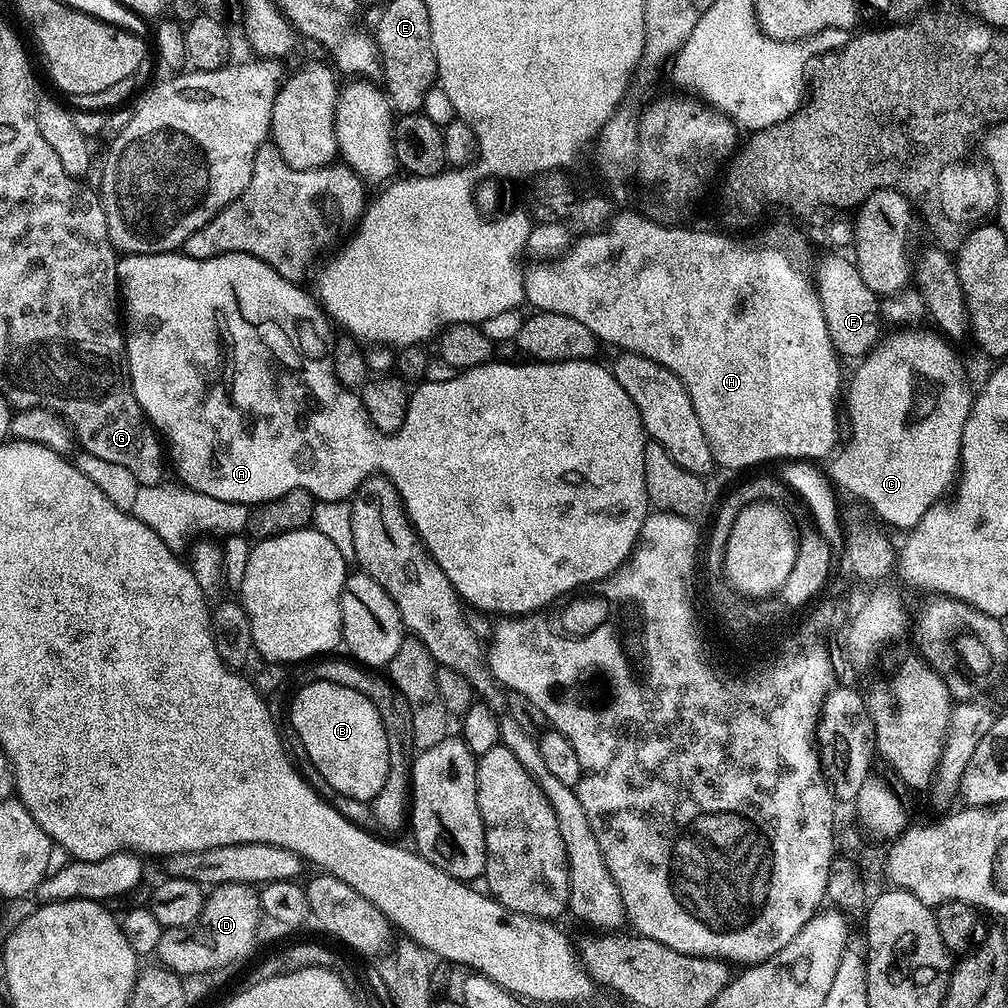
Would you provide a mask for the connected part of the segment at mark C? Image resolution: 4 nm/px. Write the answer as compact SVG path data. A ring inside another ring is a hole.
M900 330L897 336L883 337L882 343L878 344L867 356L859 361L856 373L852 376L852 381L846 384L846 400L848 396L848 408L846 414L852 423L852 437L835 453L832 462L835 467L830 476L833 481L842 480L846 487L852 488L852 492L857 501L863 502L876 513L877 517L885 525L893 524L896 528L910 530L926 514L926 510L935 507L949 495L950 489L957 483L960 471L960 451L962 450L962 426L966 426L966 418L972 409L974 399L974 388L968 385L968 380L964 377L964 364L960 361L960 356L955 352L953 345L941 335L930 336L920 333L920 330Z

